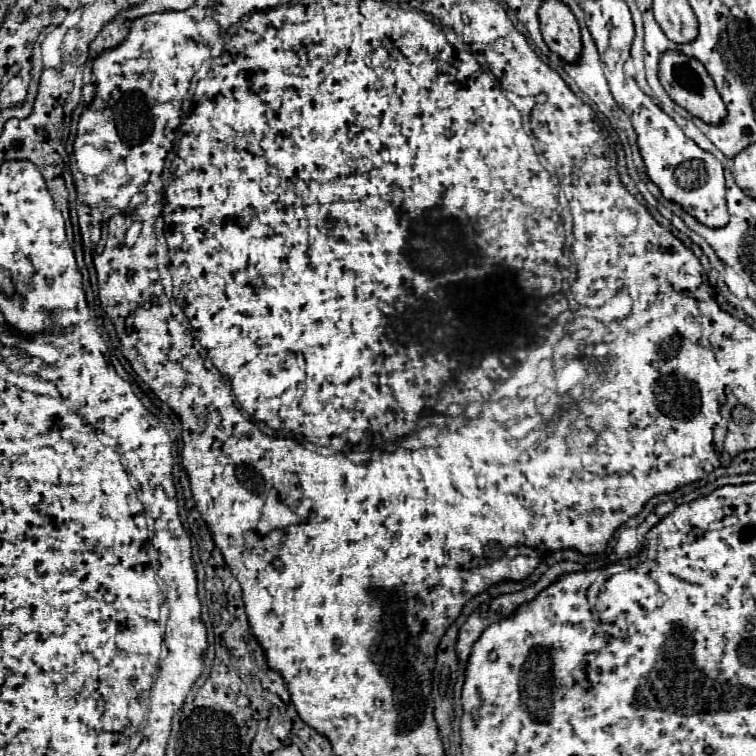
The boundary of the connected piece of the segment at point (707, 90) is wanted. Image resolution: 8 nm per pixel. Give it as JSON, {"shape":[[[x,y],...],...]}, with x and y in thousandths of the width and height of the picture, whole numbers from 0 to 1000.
{"shape":[[[878,67],[873,73],[870,83],[870,104],[881,123],[889,128],[892,136],[905,142],[918,155],[934,160],[934,163],[952,163],[960,155],[960,142],[955,136],[955,128],[950,126],[944,107],[939,104],[937,94],[929,89],[929,83],[918,75],[910,75],[899,67]]]}

